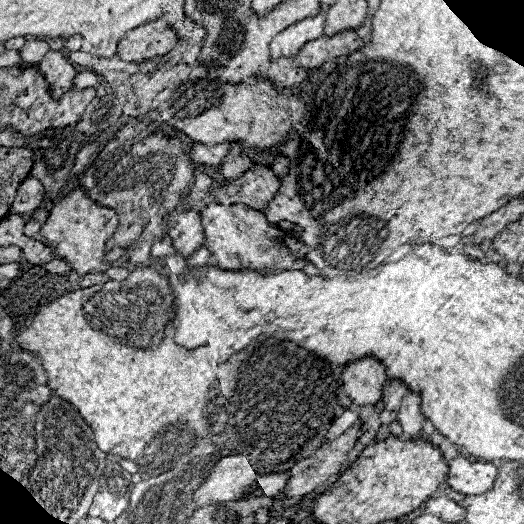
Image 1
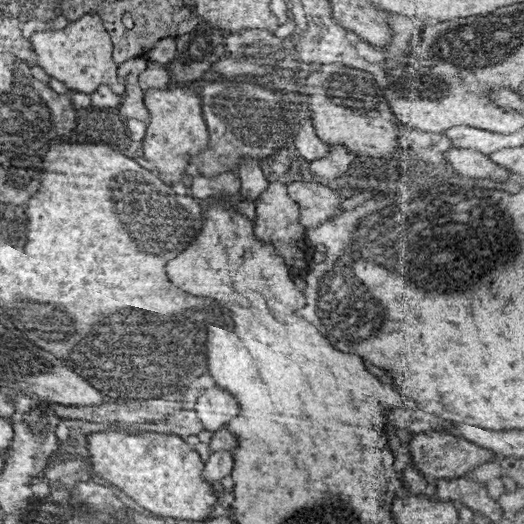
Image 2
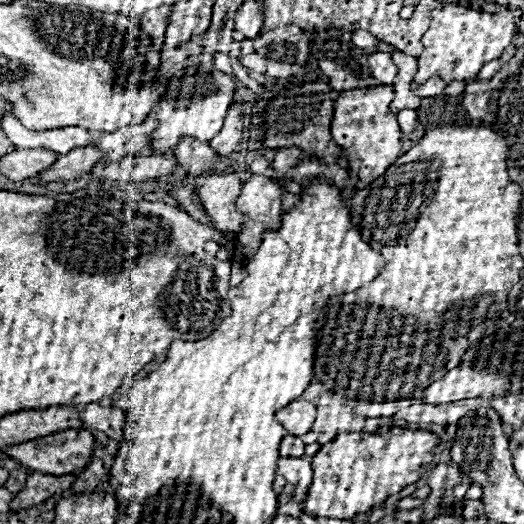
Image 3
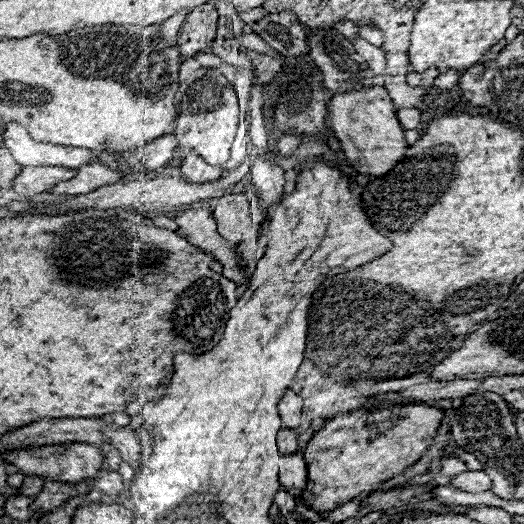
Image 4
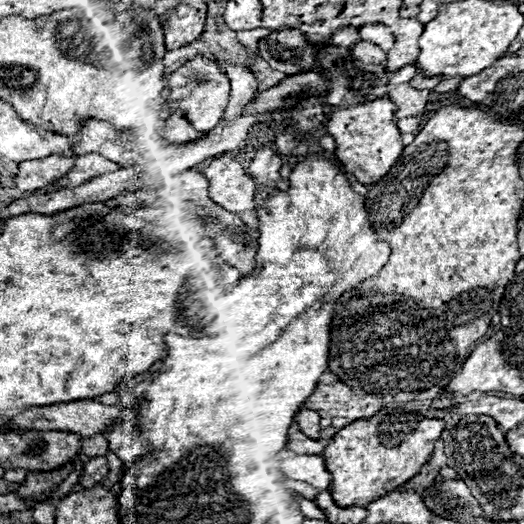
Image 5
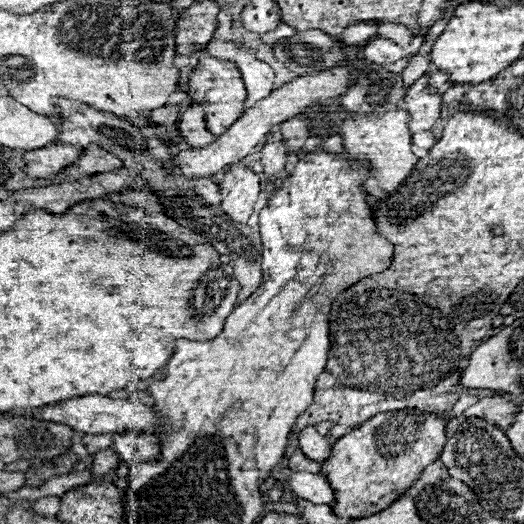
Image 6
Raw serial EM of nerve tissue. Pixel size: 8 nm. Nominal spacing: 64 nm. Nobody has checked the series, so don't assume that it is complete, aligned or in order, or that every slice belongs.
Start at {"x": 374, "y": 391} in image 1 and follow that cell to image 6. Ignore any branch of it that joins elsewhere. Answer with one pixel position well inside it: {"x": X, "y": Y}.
{"x": 317, "y": 447}

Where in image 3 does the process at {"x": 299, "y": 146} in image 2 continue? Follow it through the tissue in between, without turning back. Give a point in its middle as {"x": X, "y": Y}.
{"x": 231, "y": 133}

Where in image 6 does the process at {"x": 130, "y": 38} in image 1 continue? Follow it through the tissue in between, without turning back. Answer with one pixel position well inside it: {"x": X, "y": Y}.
{"x": 196, "y": 25}

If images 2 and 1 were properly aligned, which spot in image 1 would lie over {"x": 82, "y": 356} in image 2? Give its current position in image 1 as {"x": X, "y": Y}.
{"x": 212, "y": 444}

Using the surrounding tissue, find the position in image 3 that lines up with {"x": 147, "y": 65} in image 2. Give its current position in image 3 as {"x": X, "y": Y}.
{"x": 384, "y": 56}

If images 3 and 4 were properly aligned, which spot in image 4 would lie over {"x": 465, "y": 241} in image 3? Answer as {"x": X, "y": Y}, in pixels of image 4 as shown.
{"x": 474, "y": 236}

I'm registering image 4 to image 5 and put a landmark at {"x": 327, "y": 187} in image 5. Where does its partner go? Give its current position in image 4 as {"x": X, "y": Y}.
{"x": 330, "y": 182}

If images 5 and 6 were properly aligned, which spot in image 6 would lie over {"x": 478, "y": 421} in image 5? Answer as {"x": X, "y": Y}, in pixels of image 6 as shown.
{"x": 478, "y": 424}

